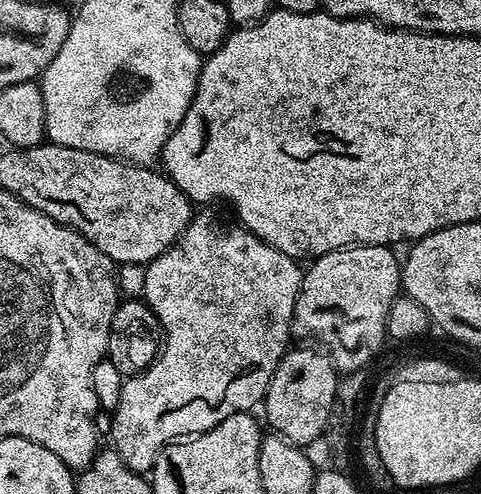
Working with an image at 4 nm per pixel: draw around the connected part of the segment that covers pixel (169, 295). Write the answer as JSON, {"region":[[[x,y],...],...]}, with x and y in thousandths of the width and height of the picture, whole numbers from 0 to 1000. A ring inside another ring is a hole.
{"region":[[[437,421],[414,423],[410,429],[418,433],[420,441],[403,433],[412,449],[397,439],[395,451],[387,455],[385,470],[331,522],[301,532],[299,538],[304,557],[295,563],[297,597],[293,595],[293,601],[304,617],[312,621],[312,630],[318,632],[320,652],[333,662],[341,682],[333,692],[333,715],[314,741],[295,751],[293,757],[264,763],[256,771],[249,818],[233,834],[237,856],[233,858],[233,874],[225,881],[227,893],[237,893],[231,895],[233,909],[254,925],[258,939],[266,939],[266,947],[274,947],[283,957],[297,964],[310,962],[318,953],[324,923],[349,897],[385,889],[389,883],[401,883],[424,870],[449,866],[449,858],[457,858],[484,838],[509,838],[526,832],[530,828],[526,822],[534,814],[538,820],[551,808],[553,787],[565,769],[565,753],[574,753],[582,729],[595,719],[597,706],[605,698],[611,626],[615,623],[620,593],[628,581],[630,540],[590,510],[549,494],[549,486],[541,486],[509,457],[489,453],[484,447],[480,447],[482,451],[459,449],[441,425]]]}

